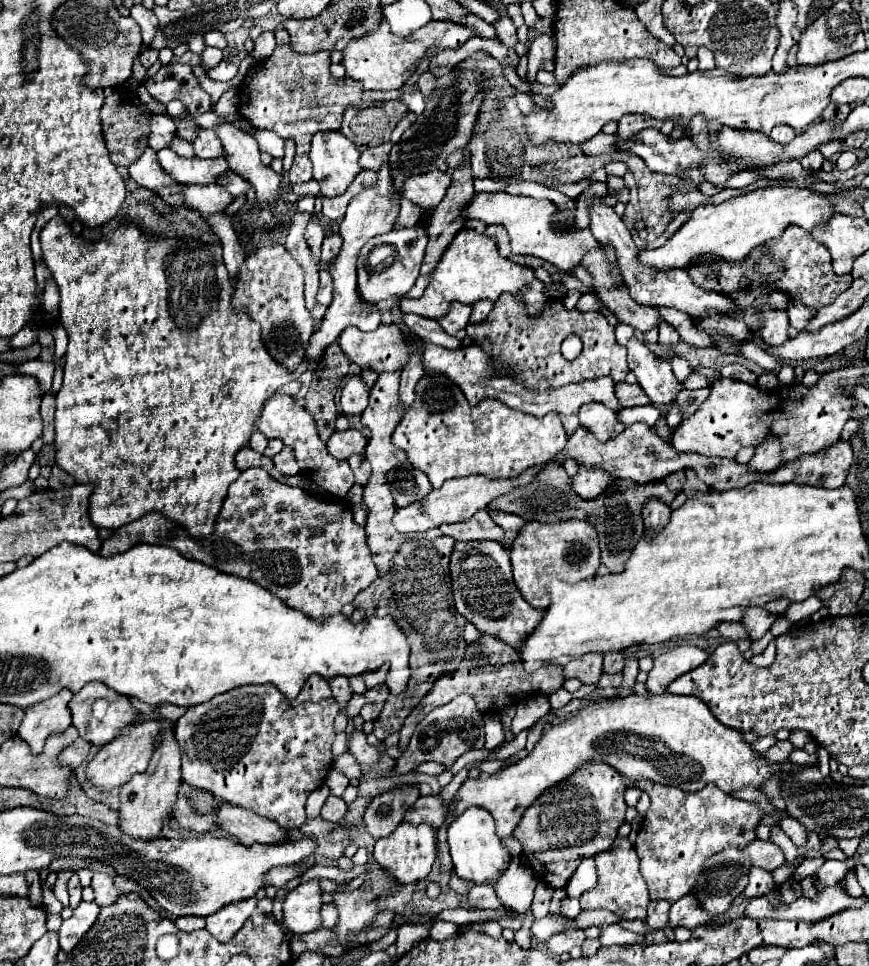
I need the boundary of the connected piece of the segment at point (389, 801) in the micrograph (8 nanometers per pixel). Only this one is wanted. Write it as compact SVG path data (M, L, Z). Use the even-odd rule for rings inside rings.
M399 788L373 798L365 810L365 826L369 834L375 840L389 836L403 822L407 808L413 806L417 798L419 792L415 788Z

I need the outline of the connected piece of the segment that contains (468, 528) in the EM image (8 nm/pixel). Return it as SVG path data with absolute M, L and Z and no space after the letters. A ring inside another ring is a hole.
M479 510L471 520L463 520L463 522L455 522L455 524L443 524L441 532L445 536L451 536L453 540L461 540L461 542L469 542L469 540L503 540L513 542L513 538L517 536L517 532L505 532L501 530L493 518L489 516L487 510Z

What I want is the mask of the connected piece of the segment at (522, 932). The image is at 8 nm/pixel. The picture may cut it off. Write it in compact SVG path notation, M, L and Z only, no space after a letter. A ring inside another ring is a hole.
M527 908L525 912L525 918L523 918L523 926L515 932L515 942L521 946L521 948L531 948L531 924L533 924L533 914L531 914L531 908Z

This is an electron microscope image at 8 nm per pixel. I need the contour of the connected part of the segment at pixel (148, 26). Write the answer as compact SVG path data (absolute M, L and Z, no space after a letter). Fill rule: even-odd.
M133 6L131 8L131 18L141 26L141 34L143 34L143 44L151 46L153 42L153 34L157 32L157 16L143 8L143 6Z

